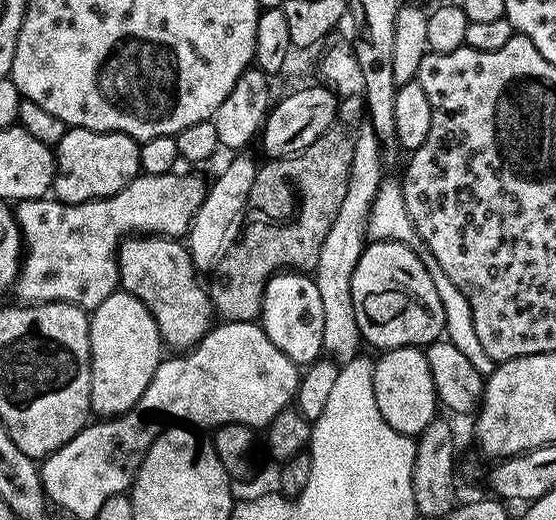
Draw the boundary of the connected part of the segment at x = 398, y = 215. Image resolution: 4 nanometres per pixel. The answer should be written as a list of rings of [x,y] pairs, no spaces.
[[[383,178],[373,204],[370,206],[367,236],[374,241],[402,243],[408,249],[412,249],[416,253],[416,257],[420,257],[424,269],[428,269],[428,277],[432,277],[432,285],[436,285],[436,293],[440,293],[440,305],[444,305],[445,338],[456,349],[460,349],[460,354],[481,375],[485,377],[493,373],[496,365],[492,361],[492,357],[488,357],[488,353],[484,353],[484,348],[480,345],[480,337],[476,337],[476,325],[472,325],[472,309],[468,305],[468,300],[464,298],[464,293],[460,293],[460,289],[456,289],[456,285],[452,285],[452,281],[448,281],[448,273],[444,273],[444,269],[440,269],[436,257],[432,257],[426,244],[416,233],[416,229],[408,217],[408,209],[404,209],[404,193],[401,182],[397,178]]]

